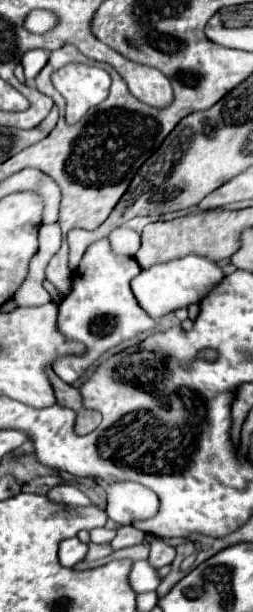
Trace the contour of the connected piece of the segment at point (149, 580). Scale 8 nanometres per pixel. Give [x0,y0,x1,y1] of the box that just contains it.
[129,561,159,593]

